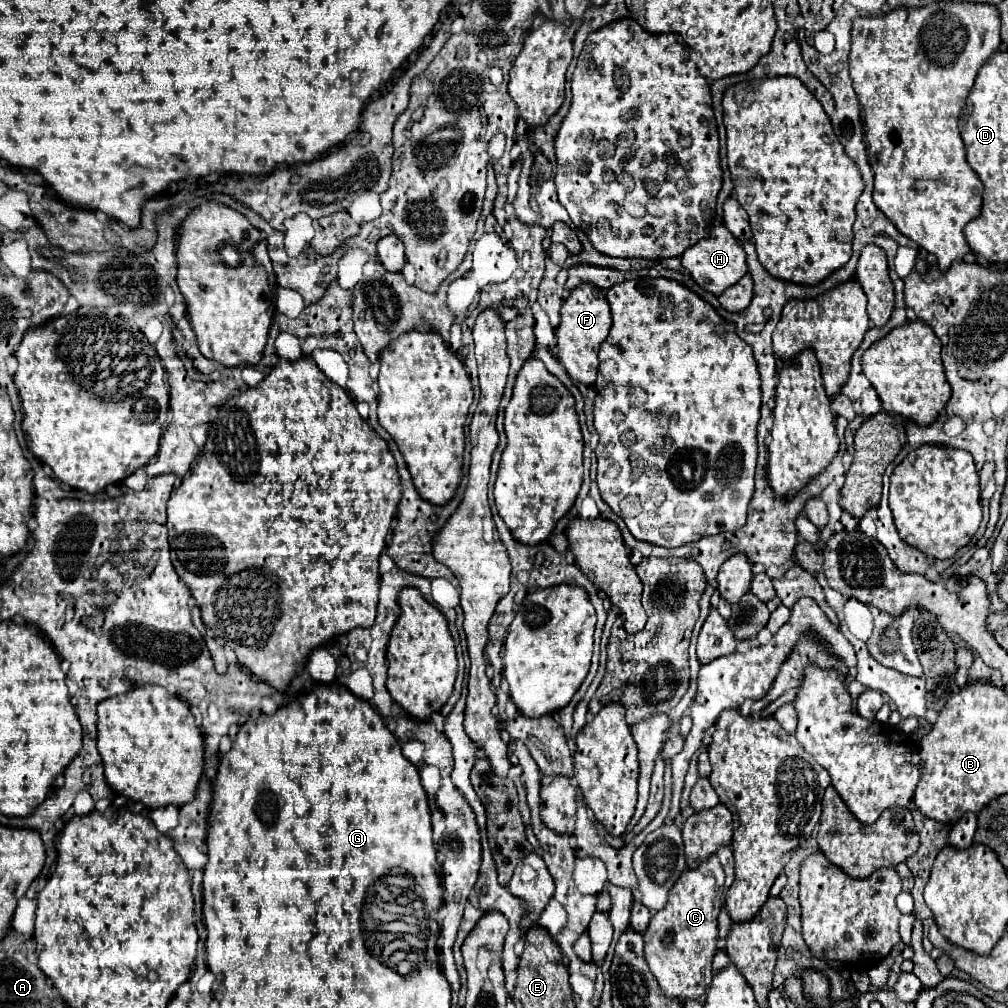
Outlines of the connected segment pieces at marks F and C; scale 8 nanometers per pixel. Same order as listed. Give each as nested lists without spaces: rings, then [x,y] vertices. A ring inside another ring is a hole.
[[[579,284],[577,288],[571,290],[569,298],[563,300],[561,306],[561,322],[555,328],[555,338],[557,338],[557,360],[565,366],[567,374],[571,376],[573,382],[579,384],[593,384],[597,376],[597,352],[599,344],[607,338],[611,328],[611,312],[609,312],[609,302],[605,300],[605,294],[601,288],[595,284]]]
[[[713,854],[695,870],[685,870],[675,886],[669,890],[669,898],[663,910],[655,912],[645,934],[645,960],[655,976],[659,988],[669,998],[699,998],[709,980],[713,978],[711,962],[717,952],[717,916],[721,910],[721,900],[725,896],[725,872],[719,858]]]

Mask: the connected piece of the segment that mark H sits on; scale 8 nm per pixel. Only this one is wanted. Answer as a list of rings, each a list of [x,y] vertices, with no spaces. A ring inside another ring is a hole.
[[[723,224],[711,226],[709,236],[701,238],[697,244],[693,244],[693,248],[687,248],[681,256],[681,264],[701,288],[705,288],[707,292],[715,296],[719,296],[725,288],[739,282],[741,276],[747,272],[745,250],[739,246],[739,242],[733,238],[733,234]]]

